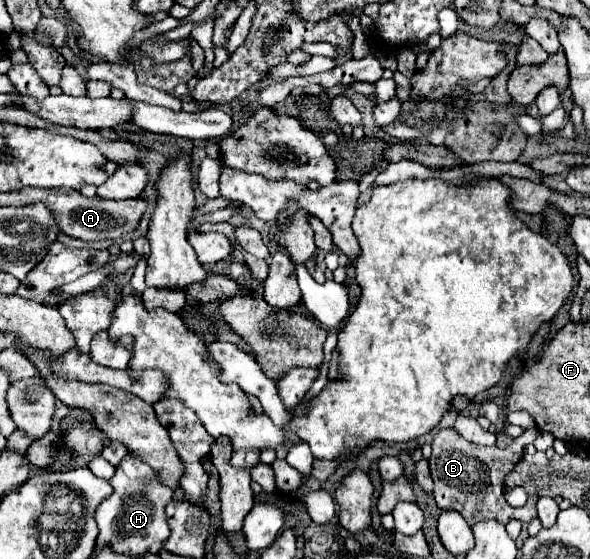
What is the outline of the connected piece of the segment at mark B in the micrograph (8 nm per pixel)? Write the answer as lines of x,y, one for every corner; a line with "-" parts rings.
443,428
433,438
433,454
429,458
429,472
435,482
435,502
441,510
455,510
459,512
469,526
475,526
479,520
497,520
507,524
509,520
517,518
517,510
505,502
503,482
505,476
513,470
513,466
521,460
523,450
527,444
539,436
537,428
525,430
519,438
515,438
515,446
507,446
505,450
497,446
477,446
467,442
459,432
453,428

